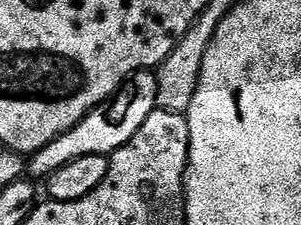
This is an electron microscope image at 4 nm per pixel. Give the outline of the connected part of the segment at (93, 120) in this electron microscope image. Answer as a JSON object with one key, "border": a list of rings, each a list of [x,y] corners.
{"border":[[[153,70],[136,71],[133,76],[123,83],[122,88],[96,109],[89,111],[74,128],[44,145],[29,160],[28,171],[35,175],[33,178],[38,181],[45,181],[50,178],[56,169],[64,169],[68,161],[77,161],[80,157],[96,157],[97,155],[111,156],[121,147],[126,147],[132,137],[140,130],[140,125],[148,121],[148,117],[153,111],[159,110],[156,101],[156,81],[157,74]]]}

